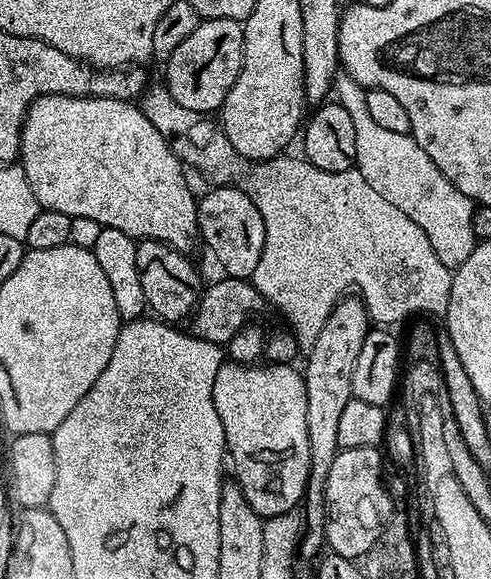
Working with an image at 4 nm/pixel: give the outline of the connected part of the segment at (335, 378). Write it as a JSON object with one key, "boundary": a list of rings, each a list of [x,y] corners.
{"boundary":[[[345,296],[333,308],[330,316],[326,316],[326,324],[322,324],[322,332],[318,332],[318,340],[314,340],[314,344],[306,351],[308,363],[302,366],[302,373],[306,384],[306,436],[310,436],[312,463],[308,469],[306,497],[302,502],[302,518],[306,525],[298,547],[301,559],[312,557],[315,559],[326,542],[324,485],[326,476],[330,472],[330,464],[334,460],[336,451],[340,449],[338,423],[346,404],[353,398],[354,364],[358,361],[362,343],[366,340],[369,329],[370,315],[364,306],[364,299],[359,296]]]}

